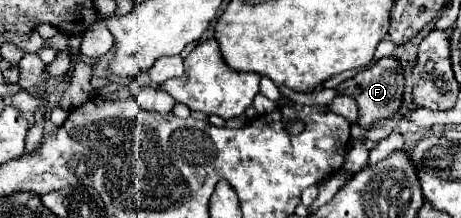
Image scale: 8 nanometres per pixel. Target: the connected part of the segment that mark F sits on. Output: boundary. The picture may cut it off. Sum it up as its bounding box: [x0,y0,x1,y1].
[337,58,403,130]

